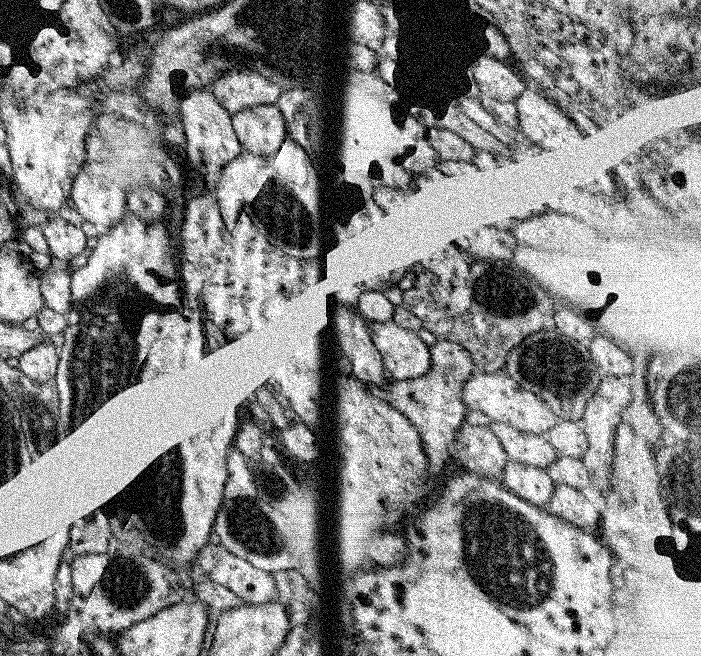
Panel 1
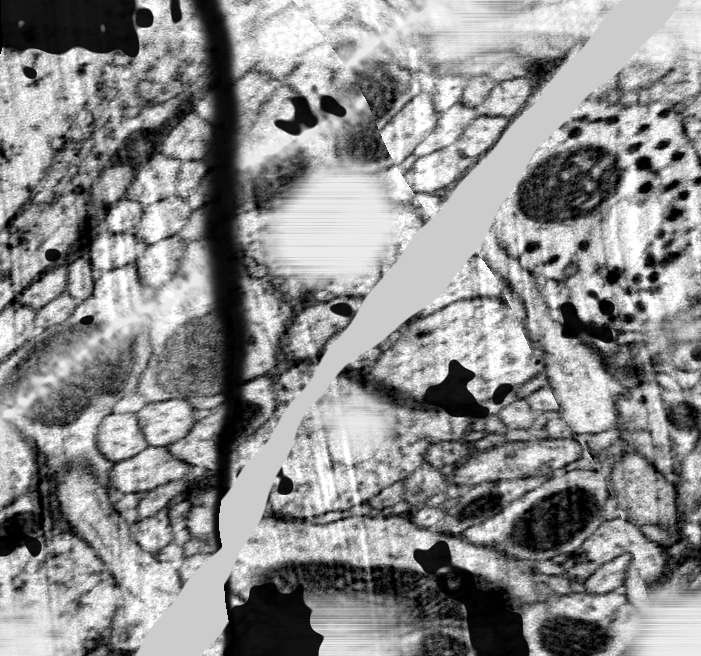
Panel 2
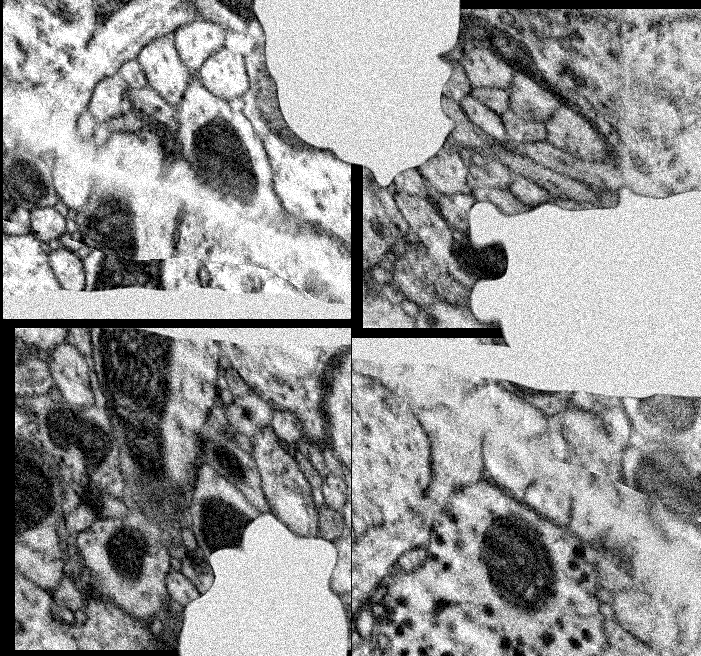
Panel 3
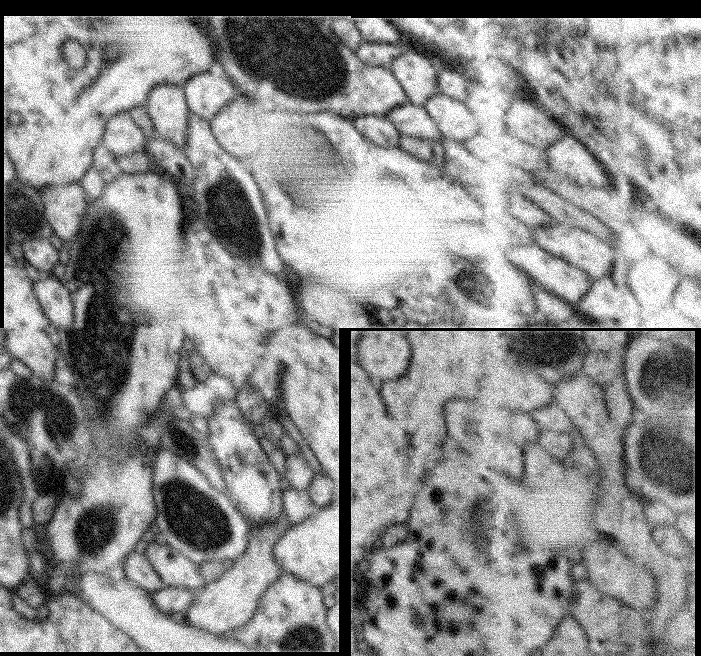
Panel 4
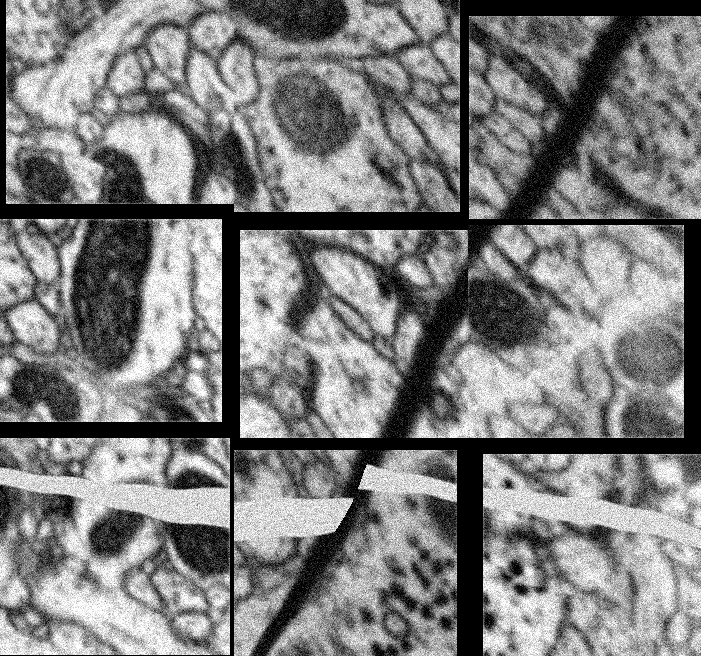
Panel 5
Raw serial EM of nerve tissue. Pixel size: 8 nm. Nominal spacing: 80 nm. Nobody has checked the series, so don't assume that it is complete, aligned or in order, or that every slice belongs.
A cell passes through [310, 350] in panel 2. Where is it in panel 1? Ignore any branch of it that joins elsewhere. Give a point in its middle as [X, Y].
[346, 324]

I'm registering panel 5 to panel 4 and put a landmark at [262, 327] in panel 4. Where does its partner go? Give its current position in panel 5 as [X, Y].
[282, 307]

